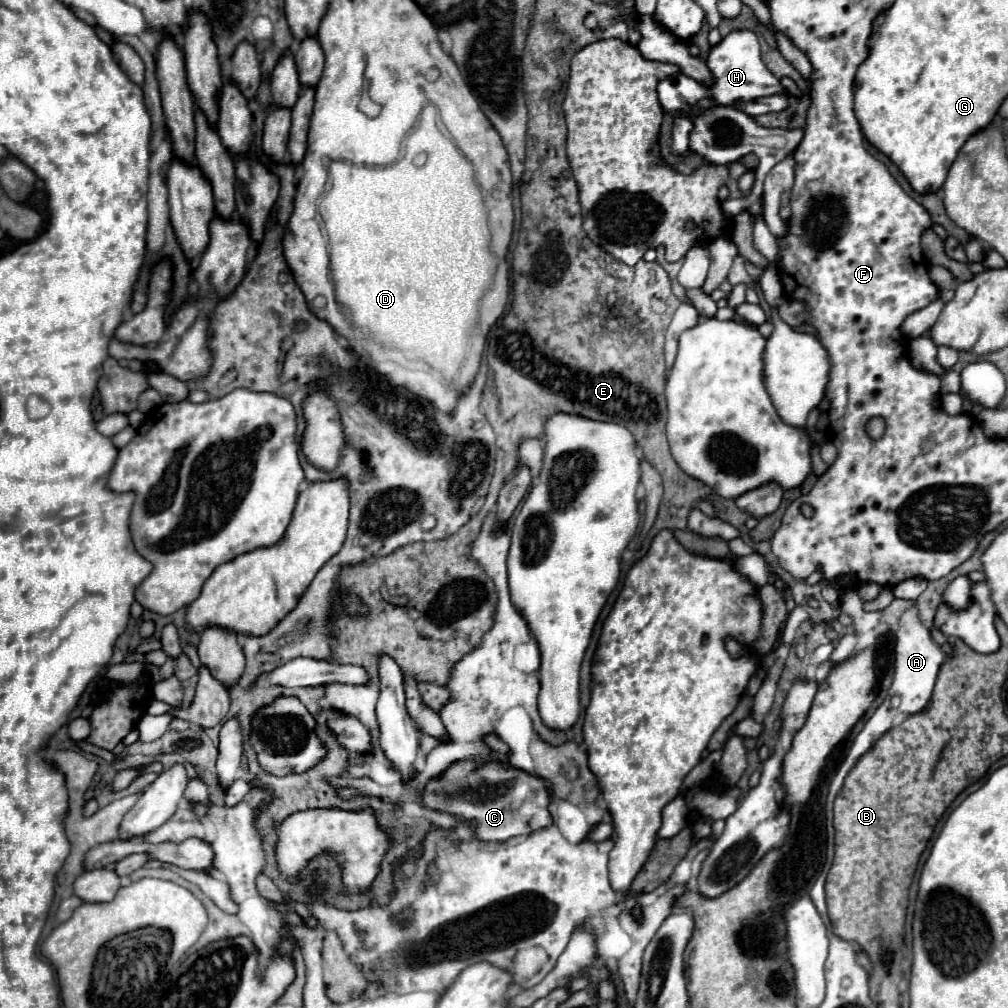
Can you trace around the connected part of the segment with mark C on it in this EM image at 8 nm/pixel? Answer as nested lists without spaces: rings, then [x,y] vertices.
[[[455,762],[453,766],[449,766],[445,770],[445,774],[431,778],[421,794],[421,806],[425,806],[427,810],[437,810],[441,814],[449,814],[455,816],[463,822],[467,822],[475,834],[477,840],[481,842],[491,842],[491,844],[501,844],[507,842],[509,838],[513,838],[515,834],[531,834],[539,828],[547,828],[553,824],[553,816],[549,812],[549,804],[551,804],[551,794],[549,794],[549,786],[545,786],[545,782],[541,782],[541,776],[529,774],[525,770],[513,768],[509,764],[503,762]]]

